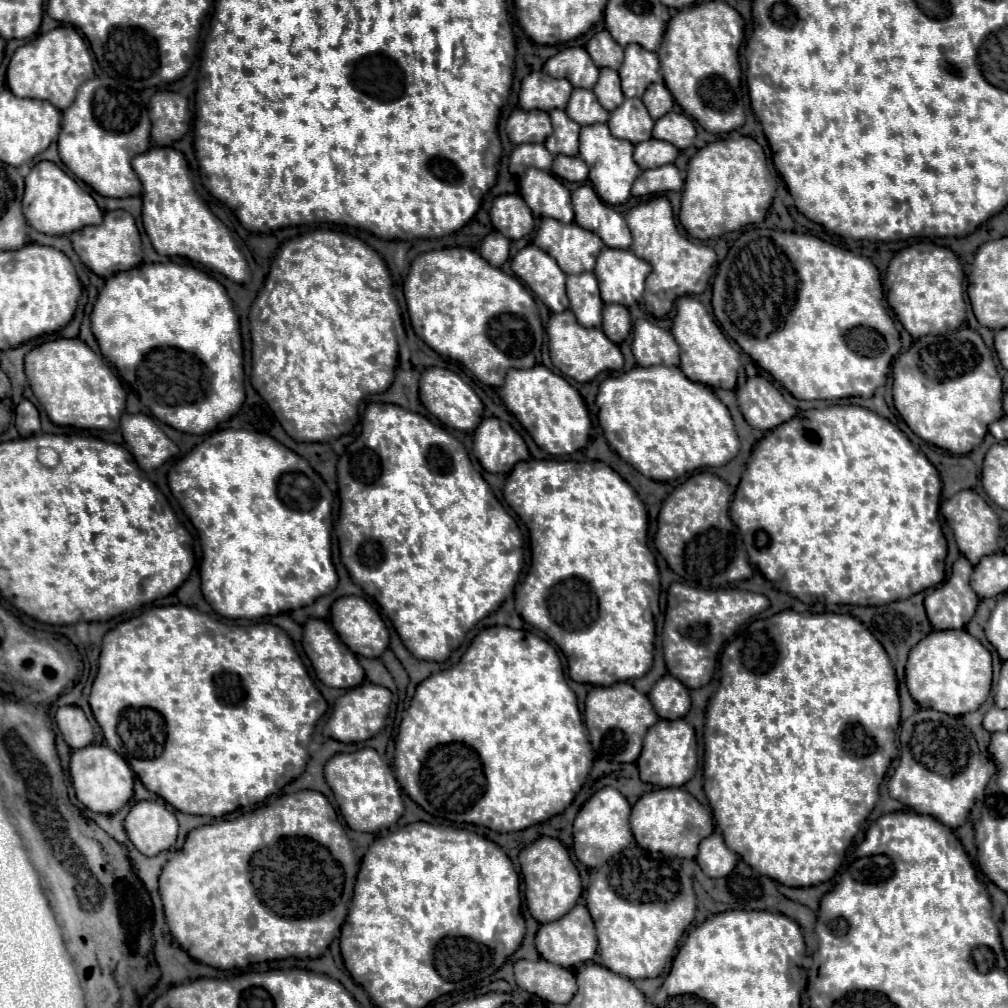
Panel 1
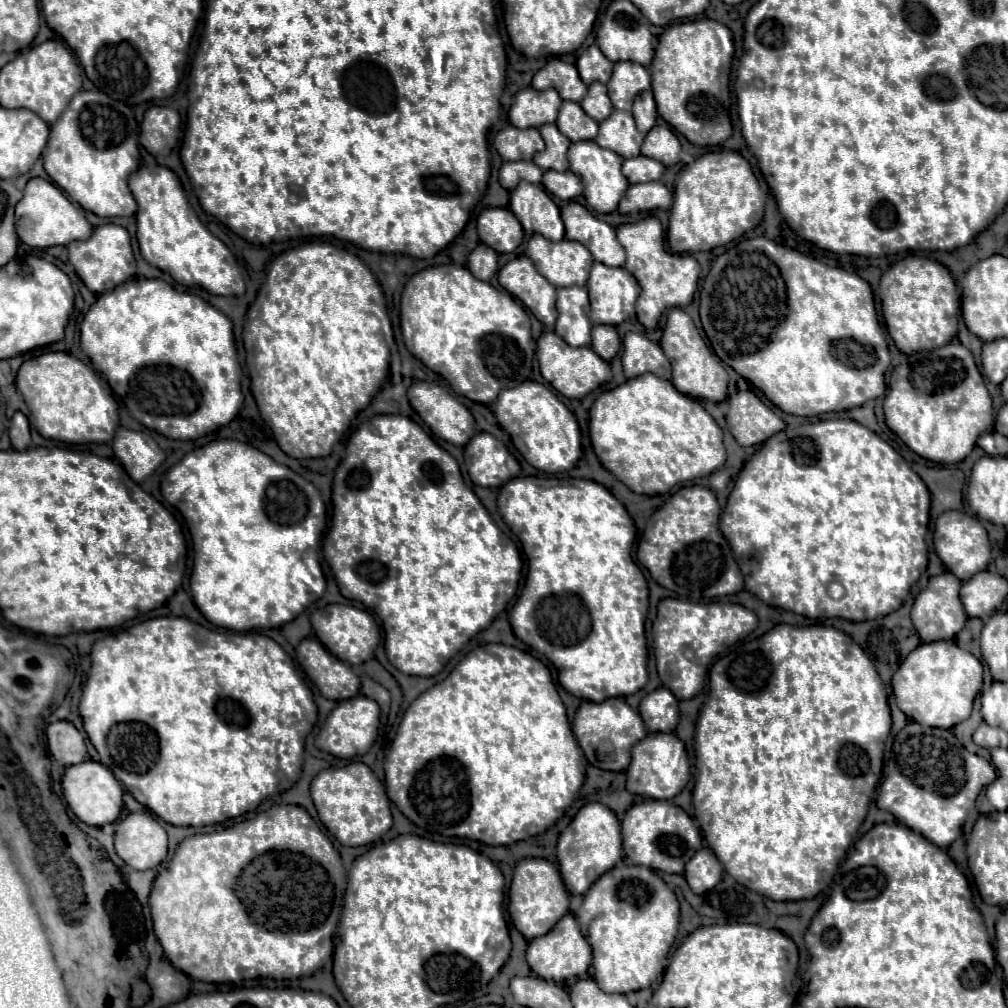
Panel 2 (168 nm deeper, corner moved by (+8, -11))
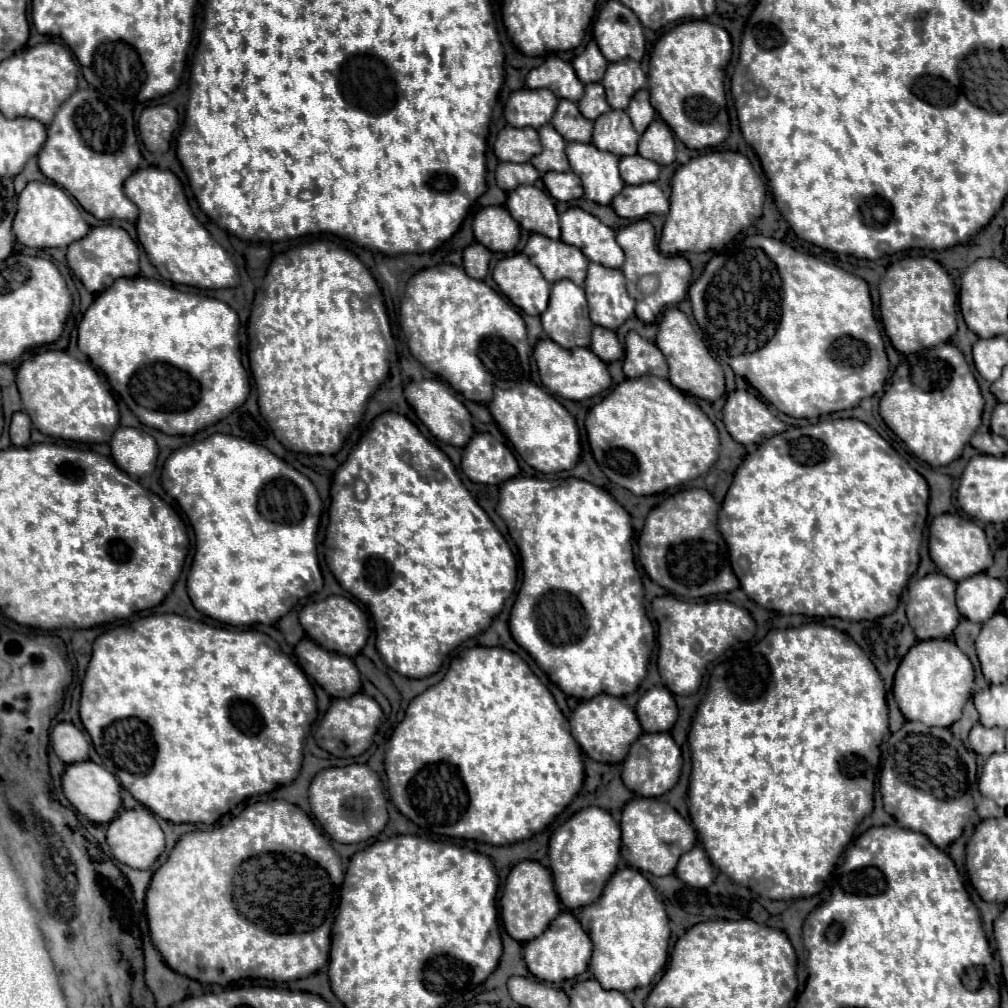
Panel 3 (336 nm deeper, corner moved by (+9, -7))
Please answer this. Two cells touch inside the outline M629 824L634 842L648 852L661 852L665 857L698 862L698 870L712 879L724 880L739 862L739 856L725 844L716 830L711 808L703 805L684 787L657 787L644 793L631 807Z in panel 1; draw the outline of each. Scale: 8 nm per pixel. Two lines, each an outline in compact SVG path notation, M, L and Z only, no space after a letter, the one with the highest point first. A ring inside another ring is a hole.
M657 787L644 793L631 807L629 824L634 842L648 852L661 852L665 857L695 859L699 844L716 830L711 808L703 805L684 787Z
M715 830L711 836L701 840L699 852L693 860L698 862L698 870L712 879L724 880L739 862L739 856L725 844L721 831Z

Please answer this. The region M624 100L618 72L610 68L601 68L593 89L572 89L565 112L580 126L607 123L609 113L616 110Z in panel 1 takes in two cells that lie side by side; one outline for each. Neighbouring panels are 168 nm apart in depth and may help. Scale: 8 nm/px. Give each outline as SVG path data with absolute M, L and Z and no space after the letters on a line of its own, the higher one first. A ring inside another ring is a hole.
M610 68L599 69L599 77L593 91L600 106L609 113L616 110L625 100L620 76Z
M573 88L565 112L580 126L607 123L609 112L600 106L593 89Z

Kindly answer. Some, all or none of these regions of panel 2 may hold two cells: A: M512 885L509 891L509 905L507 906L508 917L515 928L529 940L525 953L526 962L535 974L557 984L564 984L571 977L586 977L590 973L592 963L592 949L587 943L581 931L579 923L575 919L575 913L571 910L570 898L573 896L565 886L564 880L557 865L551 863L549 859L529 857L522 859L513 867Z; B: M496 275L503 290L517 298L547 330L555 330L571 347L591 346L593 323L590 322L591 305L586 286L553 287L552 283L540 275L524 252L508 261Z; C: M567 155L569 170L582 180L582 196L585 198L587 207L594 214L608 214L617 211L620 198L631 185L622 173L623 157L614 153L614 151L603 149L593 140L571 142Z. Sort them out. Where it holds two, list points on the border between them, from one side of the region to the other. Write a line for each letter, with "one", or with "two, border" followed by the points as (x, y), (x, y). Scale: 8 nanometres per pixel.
A: two, border (570, 911), (564, 914), (546, 934), (535, 936), (529, 940)
B: two, border (557, 288), (555, 301), (557, 317), (552, 327), (553, 329)
C: one

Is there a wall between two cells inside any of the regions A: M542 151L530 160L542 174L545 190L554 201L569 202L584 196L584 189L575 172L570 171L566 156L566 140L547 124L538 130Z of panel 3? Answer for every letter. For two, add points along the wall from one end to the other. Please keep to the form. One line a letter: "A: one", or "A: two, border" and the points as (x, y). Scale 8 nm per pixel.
A: two, border (569, 171), (548, 170), (542, 174)

